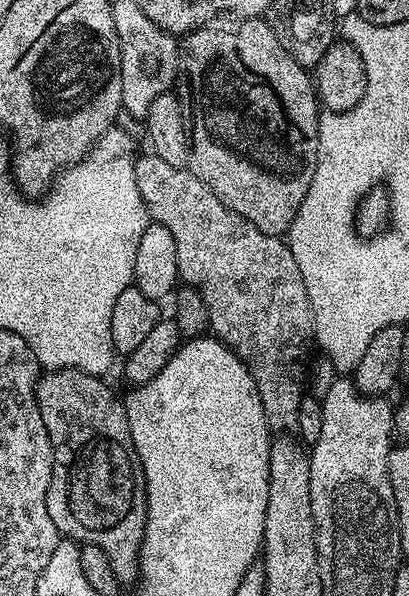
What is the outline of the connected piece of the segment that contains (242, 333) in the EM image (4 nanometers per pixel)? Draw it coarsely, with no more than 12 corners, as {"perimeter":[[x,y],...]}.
{"perimeter":[[136,160],[180,280],[250,370],[269,429],[295,433],[314,348],[281,237],[188,168]]}

